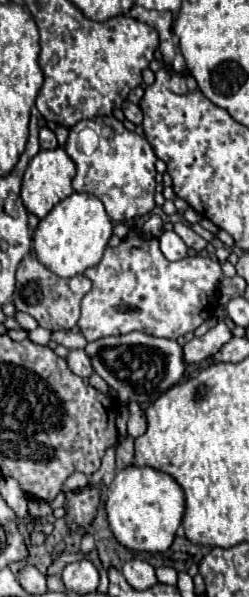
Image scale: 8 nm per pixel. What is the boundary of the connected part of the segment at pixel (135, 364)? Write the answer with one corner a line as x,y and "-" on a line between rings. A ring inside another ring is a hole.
130,332
124,336
108,336
86,346
86,354
92,358
92,366
98,376
102,376
110,388
116,390
118,400
128,406
128,402
150,404
162,392
178,384
186,372
182,346
176,340
156,338
144,332

